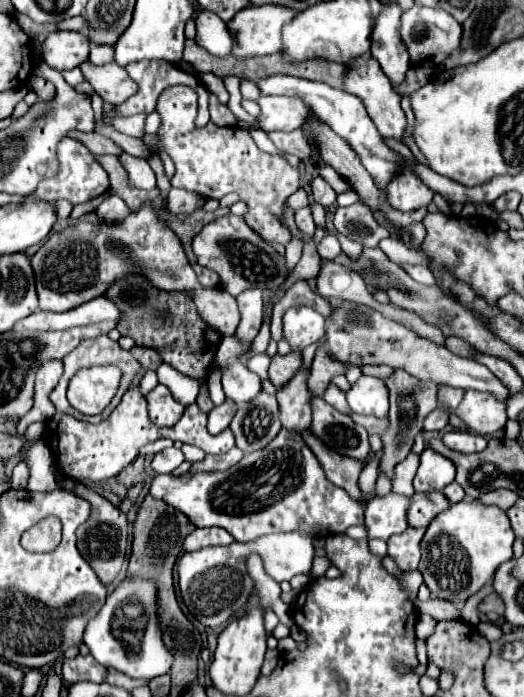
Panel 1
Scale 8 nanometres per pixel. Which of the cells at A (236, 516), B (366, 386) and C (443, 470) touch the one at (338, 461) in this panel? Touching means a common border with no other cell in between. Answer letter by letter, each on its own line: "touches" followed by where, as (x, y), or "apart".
A: touches (325, 473)
B: apart
C: apart

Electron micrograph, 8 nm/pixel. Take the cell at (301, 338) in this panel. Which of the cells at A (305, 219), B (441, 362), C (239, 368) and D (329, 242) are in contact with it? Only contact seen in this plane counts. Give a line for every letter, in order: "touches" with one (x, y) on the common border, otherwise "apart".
A: apart
B: touches (324, 326)
C: apart
D: apart

